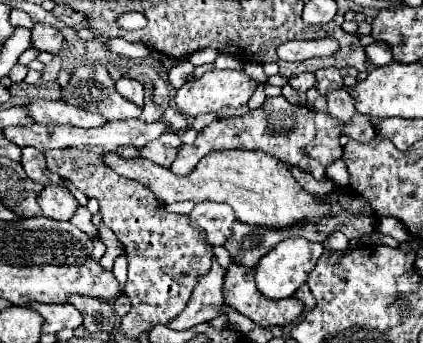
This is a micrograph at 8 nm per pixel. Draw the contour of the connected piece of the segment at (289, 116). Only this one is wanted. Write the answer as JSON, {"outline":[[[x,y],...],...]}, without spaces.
{"outline":[[[284,96],[266,98],[264,104],[256,110],[250,110],[246,116],[232,116],[210,122],[202,132],[198,132],[192,144],[180,144],[178,156],[172,162],[172,172],[186,176],[190,174],[196,164],[210,152],[228,150],[228,148],[242,148],[242,150],[264,150],[290,166],[302,168],[306,174],[314,176],[316,180],[326,178],[326,168],[342,157],[343,150],[339,144],[340,134],[348,134],[356,142],[370,142],[376,132],[370,124],[368,116],[356,114],[352,124],[340,126],[336,118],[326,112],[316,112],[306,106],[294,106]]]}

